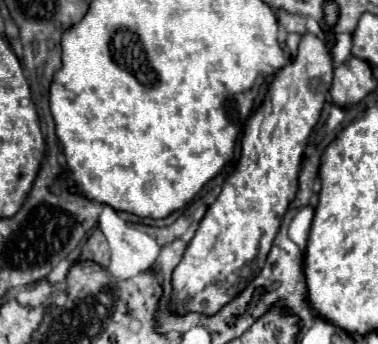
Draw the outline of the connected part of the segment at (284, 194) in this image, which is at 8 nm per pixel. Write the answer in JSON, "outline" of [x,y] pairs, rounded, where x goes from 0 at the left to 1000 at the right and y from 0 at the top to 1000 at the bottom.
{"outline":[[[810,93],[799,99],[783,163],[725,215],[725,238],[709,273],[698,279],[688,314],[661,337],[646,372],[646,395],[635,413],[640,442],[619,506],[598,517],[582,570],[566,581],[566,593],[550,599],[513,692],[503,698],[487,733],[481,762],[466,773],[455,797],[455,860],[476,913],[540,907],[556,919],[561,907],[577,907],[593,884],[603,884],[603,872],[624,866],[646,843],[646,831],[677,802],[683,791],[677,744],[714,733],[746,628],[757,622],[767,587],[783,576],[804,430],[815,419],[831,360],[841,355],[847,320],[862,297],[862,267],[873,262],[873,238],[878,238],[878,203],[884,203],[878,116]]]}

